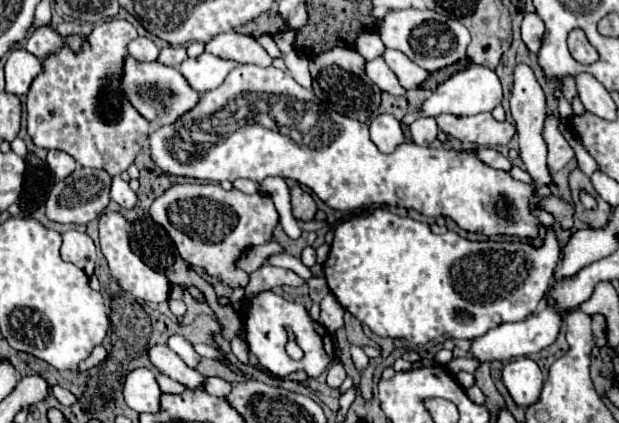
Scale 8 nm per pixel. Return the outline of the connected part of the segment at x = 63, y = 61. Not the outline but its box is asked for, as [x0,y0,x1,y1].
[27,19,151,175]

